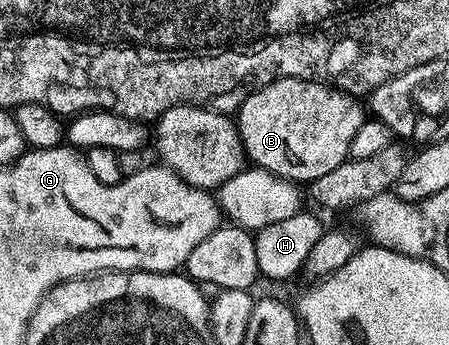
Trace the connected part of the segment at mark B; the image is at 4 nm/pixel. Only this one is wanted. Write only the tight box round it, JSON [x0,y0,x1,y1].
[236,79,368,185]

